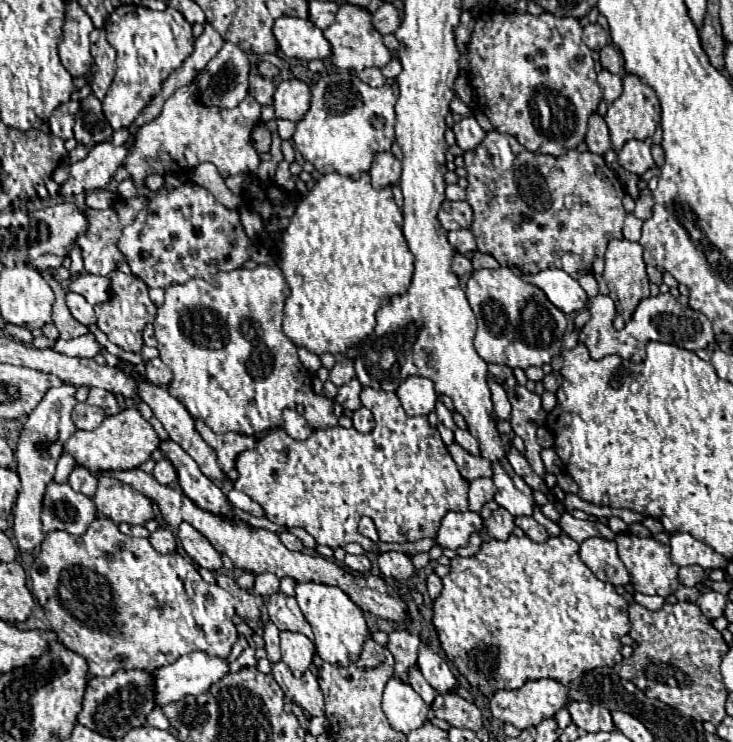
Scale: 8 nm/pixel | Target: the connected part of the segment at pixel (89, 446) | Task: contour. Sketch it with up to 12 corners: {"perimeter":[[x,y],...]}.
{"perimeter":[[137,408],[67,442],[77,466],[131,470],[161,440]]}

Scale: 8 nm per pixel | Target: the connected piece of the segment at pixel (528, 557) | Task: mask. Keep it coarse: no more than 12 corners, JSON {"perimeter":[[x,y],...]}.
{"perimeter":[[567,534],[455,556],[431,604],[487,698],[623,660]]}

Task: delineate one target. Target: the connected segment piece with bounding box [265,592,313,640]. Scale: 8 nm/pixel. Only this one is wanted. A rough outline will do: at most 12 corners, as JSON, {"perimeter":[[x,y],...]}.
{"perimeter":[[283,592],[271,594],[267,612],[279,630],[313,632],[297,600]]}

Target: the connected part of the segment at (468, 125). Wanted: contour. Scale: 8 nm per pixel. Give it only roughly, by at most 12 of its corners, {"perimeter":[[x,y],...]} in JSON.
{"perimeter":[[473,116],[453,126],[457,146],[471,150],[485,138]]}

